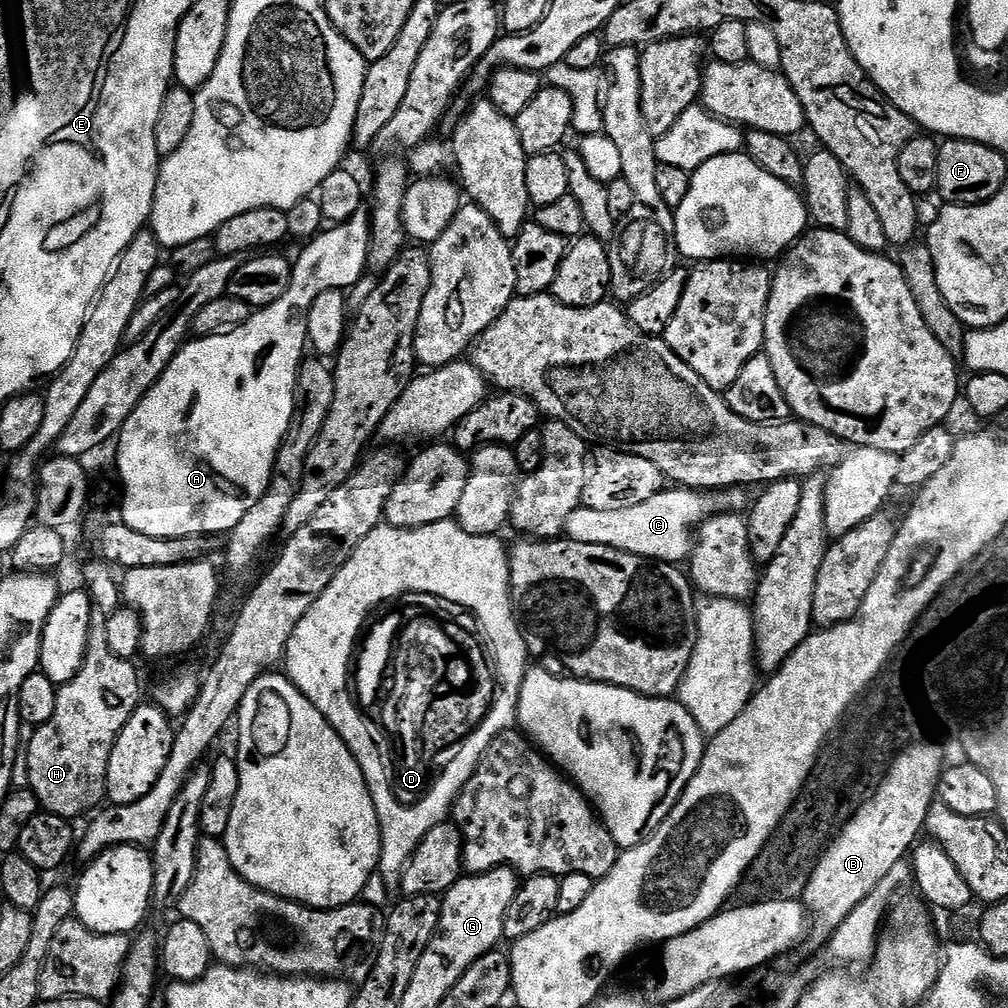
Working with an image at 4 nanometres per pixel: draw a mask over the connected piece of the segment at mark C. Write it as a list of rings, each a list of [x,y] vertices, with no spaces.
[[[672,486],[639,506],[630,506],[630,510],[590,510],[581,506],[566,518],[564,532],[574,542],[610,546],[647,560],[679,565],[680,560],[687,561],[692,555],[694,530],[717,511],[716,502],[710,496],[713,495],[704,490]]]

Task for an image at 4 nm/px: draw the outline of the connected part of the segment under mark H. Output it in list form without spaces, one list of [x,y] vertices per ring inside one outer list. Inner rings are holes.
[[[93,611],[88,635],[88,649],[86,658],[82,662],[82,670],[78,670],[73,680],[57,687],[58,706],[54,706],[54,715],[50,717],[50,722],[46,722],[41,728],[31,733],[32,741],[26,744],[27,787],[32,789],[43,811],[58,814],[69,822],[75,821],[75,816],[86,815],[87,817],[95,813],[105,803],[108,795],[108,767],[110,766],[110,754],[114,750],[114,742],[122,726],[130,722],[130,714],[134,714],[134,710],[142,703],[140,676],[135,668],[137,665],[131,660],[118,659],[110,650],[110,642],[106,642],[107,621],[108,617],[98,611]]]

